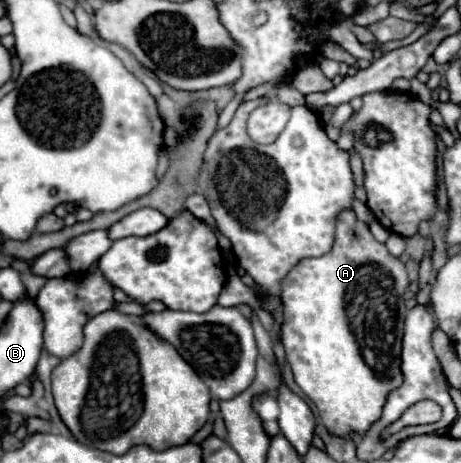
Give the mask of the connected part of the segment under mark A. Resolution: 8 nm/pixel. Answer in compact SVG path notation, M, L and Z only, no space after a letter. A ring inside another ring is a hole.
M345 210L337 222L337 238L333 248L319 258L301 260L281 280L281 300L285 304L283 346L295 382L305 396L317 406L321 422L333 436L361 438L373 422L381 418L381 410L389 392L403 384L401 374L401 338L405 322L405 292L409 280L399 258L391 256L385 244L379 244L369 228Z

